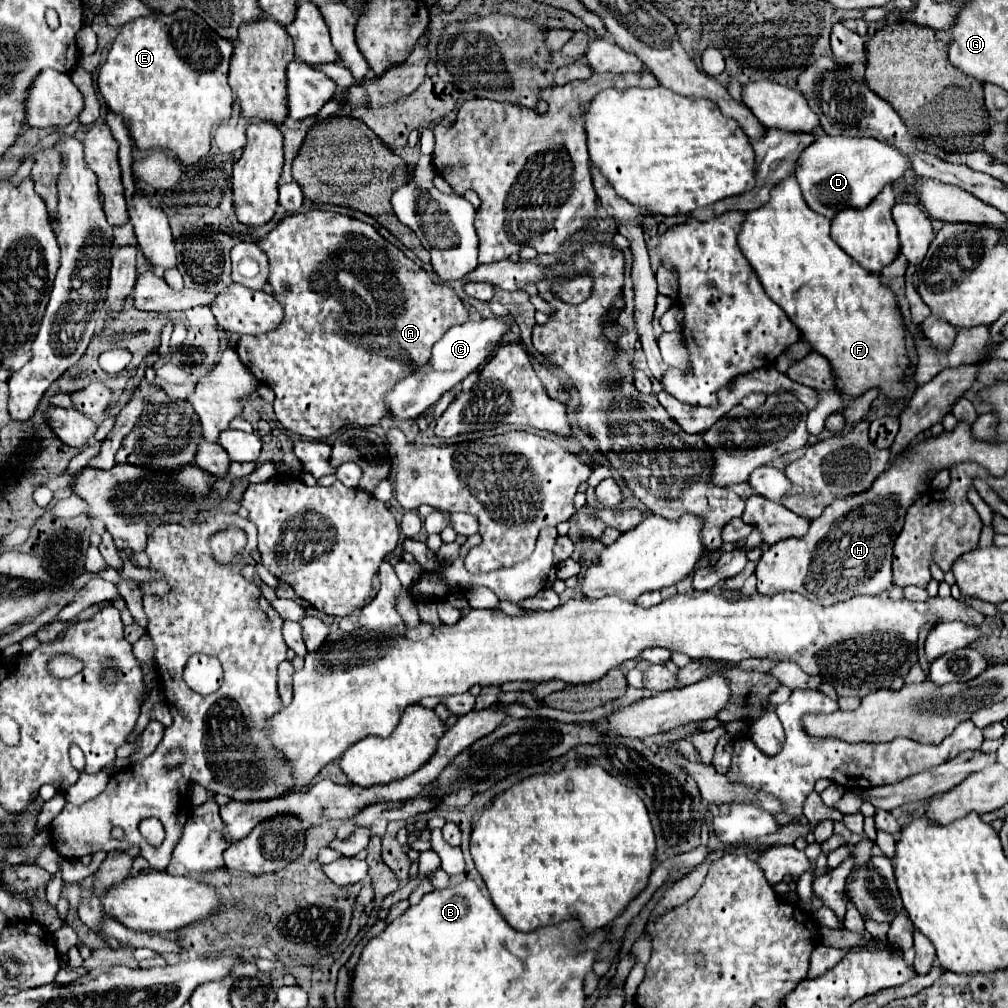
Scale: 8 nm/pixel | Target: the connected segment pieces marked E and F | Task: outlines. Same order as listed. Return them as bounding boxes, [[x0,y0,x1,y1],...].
[[98,10,234,166],[738,178,908,400]]

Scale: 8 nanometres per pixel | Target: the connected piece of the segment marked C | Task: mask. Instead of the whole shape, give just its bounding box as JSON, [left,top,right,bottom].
[388,314,514,418]

